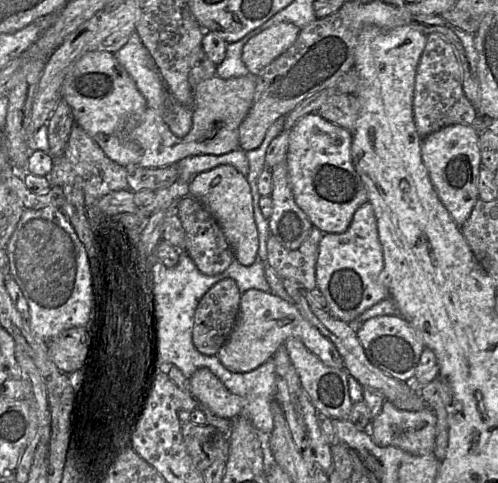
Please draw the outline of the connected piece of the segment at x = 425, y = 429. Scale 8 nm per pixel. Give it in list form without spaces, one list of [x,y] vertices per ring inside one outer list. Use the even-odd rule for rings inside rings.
[[[385,400],[379,414],[372,419],[369,432],[374,443],[381,447],[394,446],[414,455],[433,453],[436,417],[430,408],[420,411],[402,410]]]

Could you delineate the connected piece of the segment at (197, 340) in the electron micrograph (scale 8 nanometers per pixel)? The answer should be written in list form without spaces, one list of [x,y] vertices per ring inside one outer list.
[[[225,278],[214,284],[201,298],[193,320],[192,341],[203,355],[215,356],[228,339],[237,319],[242,294],[236,282]]]

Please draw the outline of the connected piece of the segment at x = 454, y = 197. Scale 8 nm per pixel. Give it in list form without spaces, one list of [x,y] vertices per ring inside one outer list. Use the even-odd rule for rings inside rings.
[[[468,124],[445,126],[421,140],[421,157],[438,198],[458,226],[462,226],[478,200],[481,167],[479,132]]]

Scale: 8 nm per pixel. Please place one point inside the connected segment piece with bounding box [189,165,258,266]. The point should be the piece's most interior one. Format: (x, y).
(225, 193)

